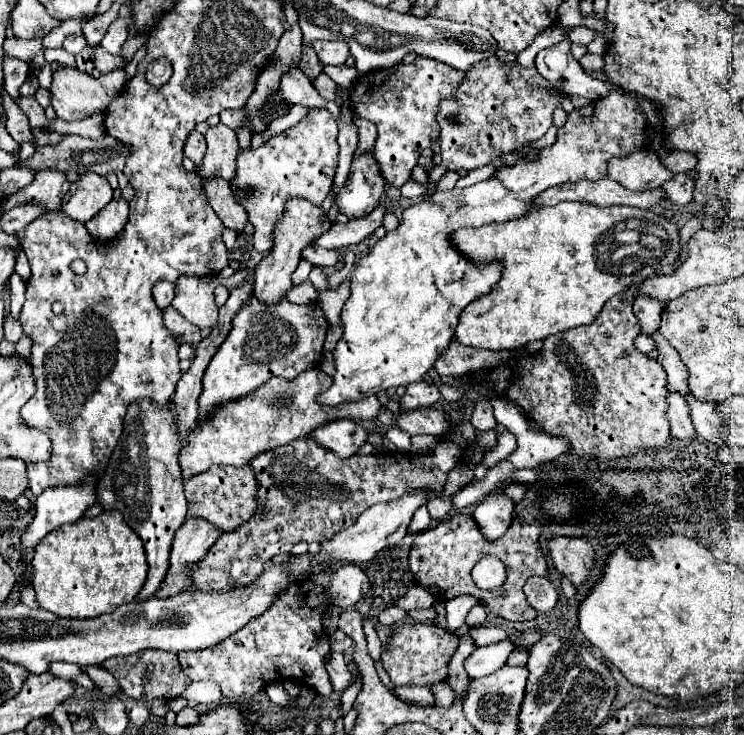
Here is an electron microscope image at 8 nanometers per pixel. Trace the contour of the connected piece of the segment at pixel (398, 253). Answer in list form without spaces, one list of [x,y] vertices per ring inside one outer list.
[[[612,92],[606,98],[590,102],[584,108],[574,108],[568,114],[566,124],[558,130],[556,142],[540,150],[536,160],[520,158],[514,166],[498,168],[492,174],[492,178],[484,182],[478,182],[470,188],[438,190],[434,196],[426,196],[414,206],[406,208],[400,226],[388,232],[382,240],[378,240],[376,246],[358,260],[358,264],[350,274],[352,294],[346,300],[346,306],[342,308],[344,336],[340,338],[334,350],[336,374],[330,390],[326,390],[318,402],[322,402],[322,405],[336,406],[346,401],[362,400],[386,388],[398,388],[408,386],[412,382],[420,382],[426,376],[426,372],[434,366],[440,352],[444,352],[452,342],[460,312],[474,298],[492,290],[498,278],[502,276],[500,260],[488,264],[474,264],[466,256],[458,254],[458,250],[452,246],[452,232],[464,226],[482,226],[494,220],[514,220],[526,216],[530,210],[536,208],[534,198],[552,186],[562,186],[566,182],[578,182],[586,178],[588,180],[606,178],[606,166],[612,158],[644,150],[646,128],[648,120],[642,114],[640,106],[626,94]]]

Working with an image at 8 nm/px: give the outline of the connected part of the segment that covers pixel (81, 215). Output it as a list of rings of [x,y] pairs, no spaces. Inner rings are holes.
[[[84,174],[70,186],[68,200],[64,200],[64,214],[74,220],[88,222],[112,200],[112,188],[104,176]]]

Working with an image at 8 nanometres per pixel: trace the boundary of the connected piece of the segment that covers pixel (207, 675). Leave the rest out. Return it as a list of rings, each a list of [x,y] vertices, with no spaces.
[[[344,564],[338,570],[328,570],[316,580],[290,584],[260,616],[252,618],[242,630],[234,632],[224,642],[206,648],[178,654],[180,666],[190,680],[216,682],[226,698],[252,696],[272,682],[292,680],[300,686],[310,686],[314,692],[332,694],[332,682],[326,670],[330,656],[330,640],[322,624],[326,606],[354,606],[370,590],[366,572],[356,564]]]

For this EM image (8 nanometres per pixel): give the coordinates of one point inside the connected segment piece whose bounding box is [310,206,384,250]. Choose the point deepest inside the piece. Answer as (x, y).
(340, 235)

